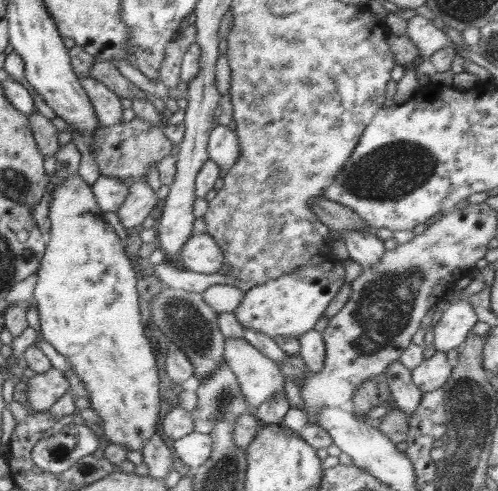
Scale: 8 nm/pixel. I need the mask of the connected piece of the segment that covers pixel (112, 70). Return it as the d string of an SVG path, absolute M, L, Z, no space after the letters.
M97 60L92 64L90 74L92 78L103 82L112 92L120 98L146 98L144 91L130 82L118 71L112 62Z

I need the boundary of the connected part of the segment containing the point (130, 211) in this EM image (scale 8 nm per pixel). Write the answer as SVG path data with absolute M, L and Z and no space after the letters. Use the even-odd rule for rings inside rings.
M148 182L135 183L129 190L130 194L124 199L124 204L118 208L116 215L125 229L131 234L136 234L136 227L152 215L152 210L160 200Z

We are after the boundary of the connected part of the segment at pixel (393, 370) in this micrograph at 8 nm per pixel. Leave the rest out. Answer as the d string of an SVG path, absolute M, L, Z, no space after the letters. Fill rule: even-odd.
M400 361L390 363L385 372L394 404L410 418L417 412L423 392L412 382L411 370Z

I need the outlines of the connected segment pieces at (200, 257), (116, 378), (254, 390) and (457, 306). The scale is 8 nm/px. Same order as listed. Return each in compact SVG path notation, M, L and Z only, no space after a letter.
M191 234L180 253L180 265L192 272L214 274L223 263L222 249L208 234Z
M74 174L66 178L60 186L57 186L52 192L52 202L50 202L50 241L45 247L45 253L42 257L39 269L36 272L37 282L34 288L34 304L38 310L40 320L41 336L46 339L58 354L65 356L70 363L71 370L80 378L89 394L90 408L98 413L103 422L100 422L100 428L109 443L123 444L128 450L142 450L145 442L157 433L156 423L160 410L159 380L158 369L156 368L156 358L152 354L150 342L144 336L144 326L140 324L142 316L138 310L138 290L137 274L134 271L132 263L126 255L129 247L124 247L123 241L116 235L115 230L110 224L105 222L104 214L96 203L96 198L91 190L91 186L86 184L79 174Z
M226 338L225 363L232 369L249 409L276 396L284 388L284 376L279 365L266 358L243 338Z
M468 300L450 302L450 306L443 310L439 323L433 329L435 350L448 352L459 348L477 321L478 317Z

